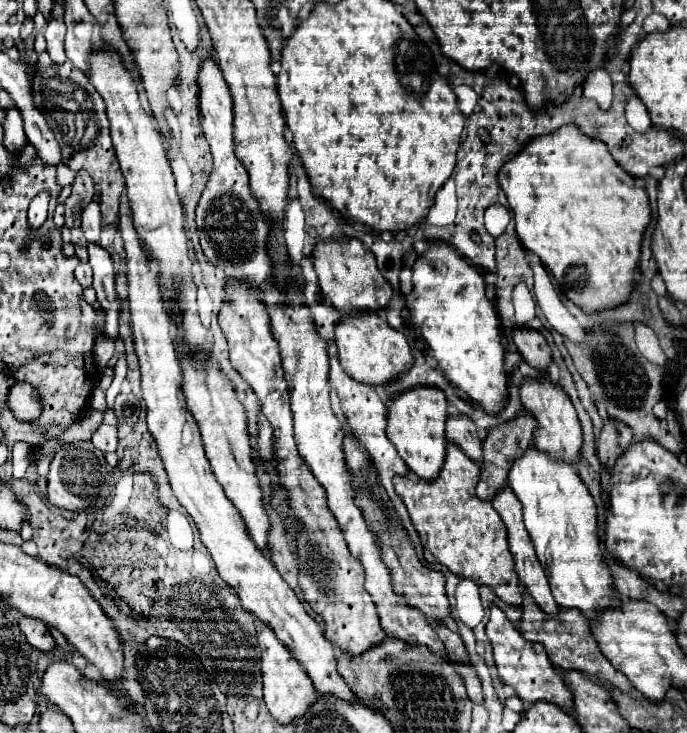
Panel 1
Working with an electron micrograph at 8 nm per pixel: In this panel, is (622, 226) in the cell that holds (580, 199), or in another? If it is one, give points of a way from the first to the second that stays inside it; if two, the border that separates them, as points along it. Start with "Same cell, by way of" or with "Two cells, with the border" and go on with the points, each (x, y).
Same cell, by way of (602, 208)

